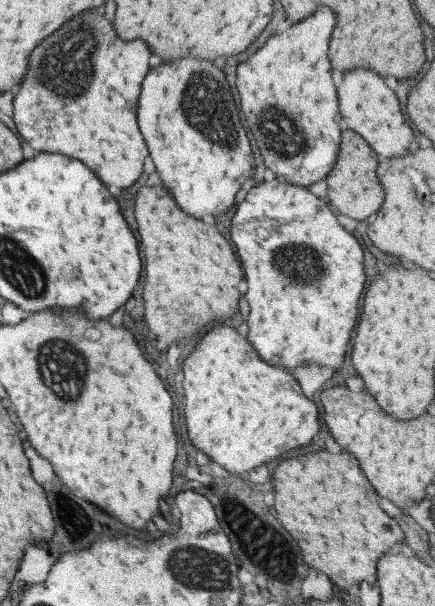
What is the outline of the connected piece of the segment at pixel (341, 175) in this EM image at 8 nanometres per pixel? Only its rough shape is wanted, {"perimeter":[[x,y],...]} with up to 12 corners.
{"perimeter":[[352,130],[326,176],[336,213],[366,220],[384,202],[378,158]]}

